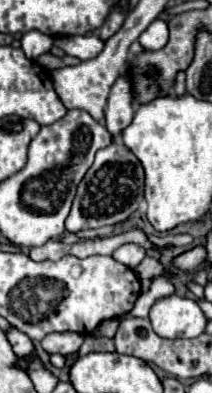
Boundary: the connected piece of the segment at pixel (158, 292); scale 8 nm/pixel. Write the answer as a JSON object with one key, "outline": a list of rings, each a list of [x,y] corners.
{"outline":[[[164,276],[152,278],[150,288],[144,294],[140,294],[140,300],[136,302],[136,308],[132,310],[132,318],[148,318],[148,312],[154,306],[154,302],[162,300],[162,298],[168,298],[172,294],[174,294],[174,284],[168,278],[164,278]]]}

